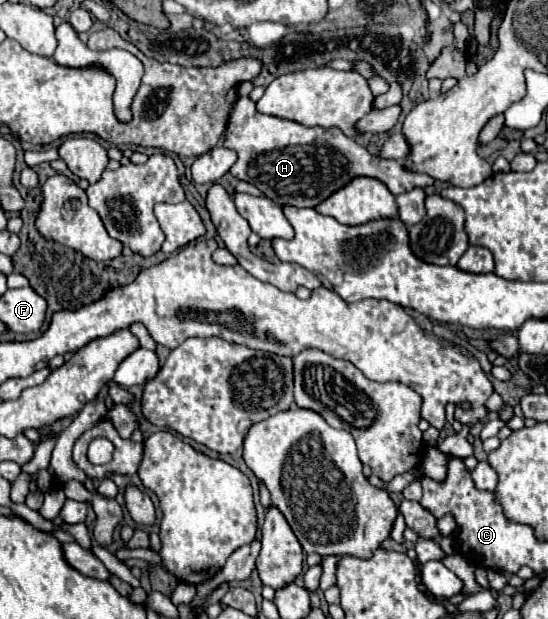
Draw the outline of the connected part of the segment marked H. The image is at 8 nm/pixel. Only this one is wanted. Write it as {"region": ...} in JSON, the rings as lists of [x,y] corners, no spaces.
{"region":[[[239,98],[231,110],[225,148],[235,150],[239,160],[231,174],[261,190],[277,206],[315,208],[333,192],[347,186],[353,178],[369,176],[383,182],[391,194],[403,194],[413,188],[427,188],[435,184],[429,174],[409,172],[397,160],[385,160],[369,154],[353,138],[345,136],[339,128],[303,126],[277,116],[259,114],[251,98]]]}

